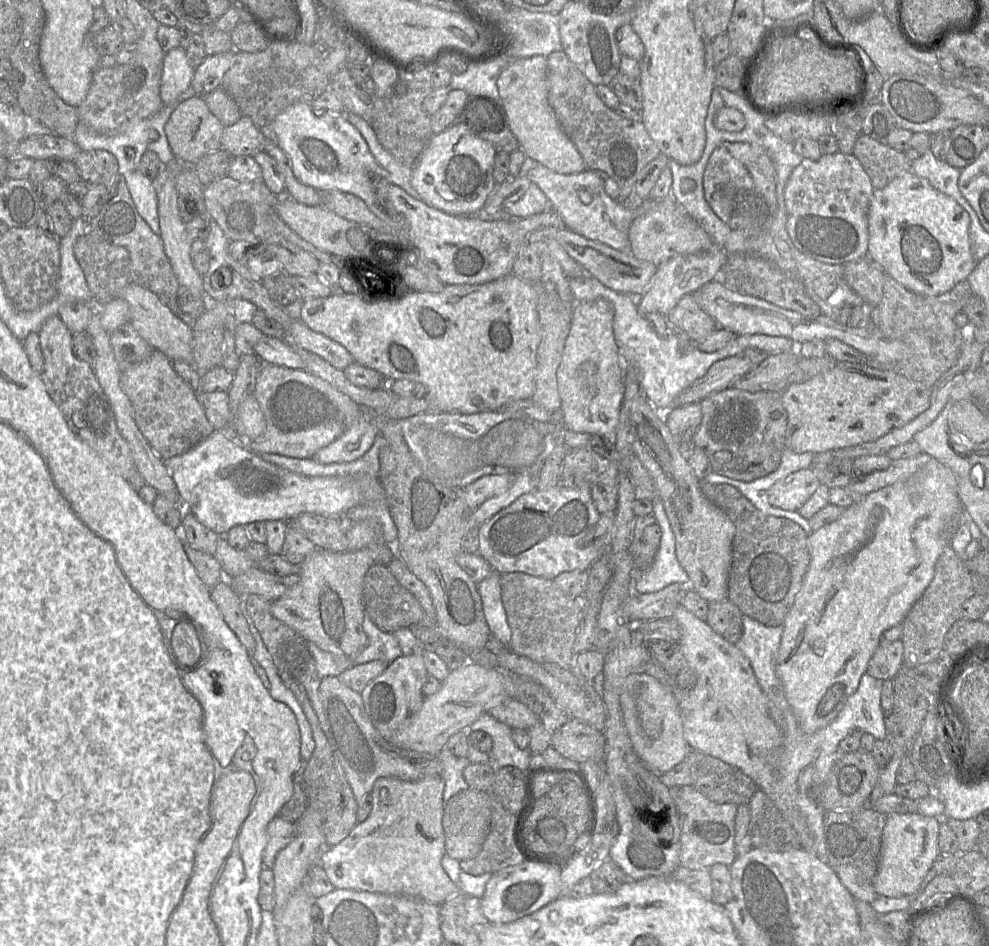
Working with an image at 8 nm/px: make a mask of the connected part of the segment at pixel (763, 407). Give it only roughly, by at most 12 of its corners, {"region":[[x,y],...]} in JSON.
{"region":[[728,387],[700,404],[692,441],[714,473],[778,468],[781,392]]}

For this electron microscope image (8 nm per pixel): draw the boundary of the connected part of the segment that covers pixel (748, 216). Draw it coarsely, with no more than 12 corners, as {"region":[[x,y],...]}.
{"region":[[722,142],[704,196],[757,236],[777,211],[776,170],[755,143]]}

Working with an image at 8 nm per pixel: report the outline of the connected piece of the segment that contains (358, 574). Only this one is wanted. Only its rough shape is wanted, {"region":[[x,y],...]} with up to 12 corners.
{"region":[[386,543],[318,548],[271,614],[320,649],[354,658],[364,576]]}

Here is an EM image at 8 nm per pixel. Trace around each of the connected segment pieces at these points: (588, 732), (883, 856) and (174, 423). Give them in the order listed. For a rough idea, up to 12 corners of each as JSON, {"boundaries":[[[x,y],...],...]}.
{"boundaries":[[[576,718],[554,732],[551,746],[577,763],[603,762],[603,732]],[[889,814],[874,889],[916,892],[940,854],[940,818]],[[154,350],[122,368],[138,429],[162,460],[215,430]]]}

